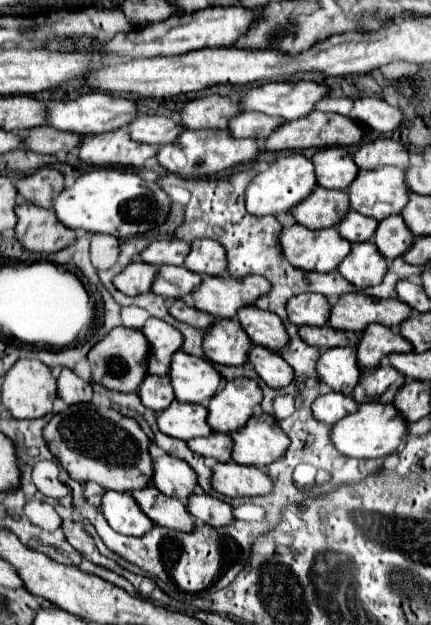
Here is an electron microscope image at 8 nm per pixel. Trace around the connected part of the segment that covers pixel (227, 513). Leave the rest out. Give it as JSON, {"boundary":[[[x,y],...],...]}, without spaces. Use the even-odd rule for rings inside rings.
{"boundary":[[[194,493],[194,497],[186,501],[186,509],[200,523],[208,523],[212,527],[222,527],[234,519],[232,507],[226,501],[206,493]]]}

